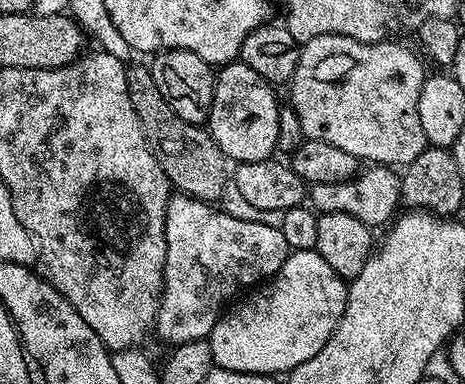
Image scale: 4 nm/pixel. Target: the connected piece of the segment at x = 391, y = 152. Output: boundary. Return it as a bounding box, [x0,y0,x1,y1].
[288,35,428,165]

